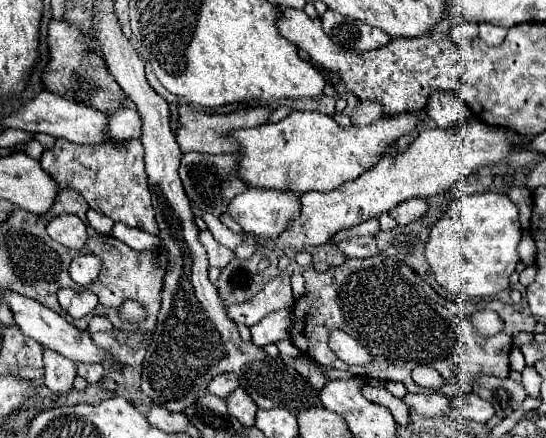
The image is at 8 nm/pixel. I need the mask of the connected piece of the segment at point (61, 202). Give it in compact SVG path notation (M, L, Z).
M59 190L59 198L57 202L53 204L53 208L49 210L49 220L53 220L55 216L59 214L77 214L85 224L87 224L87 218L85 218L85 212L87 212L87 202L83 200L83 196L75 190Z

